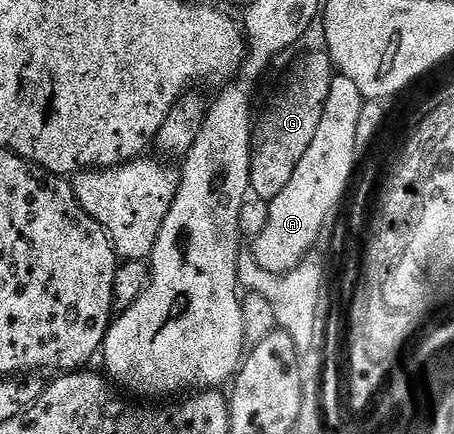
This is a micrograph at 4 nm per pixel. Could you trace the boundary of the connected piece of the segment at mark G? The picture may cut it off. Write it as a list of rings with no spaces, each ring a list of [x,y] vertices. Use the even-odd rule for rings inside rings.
[[[306,53],[291,69],[278,97],[269,105],[261,121],[257,122],[253,136],[251,179],[249,188],[254,197],[267,203],[276,198],[290,183],[298,163],[306,155],[322,121],[330,83],[334,76],[331,57],[323,53]]]

